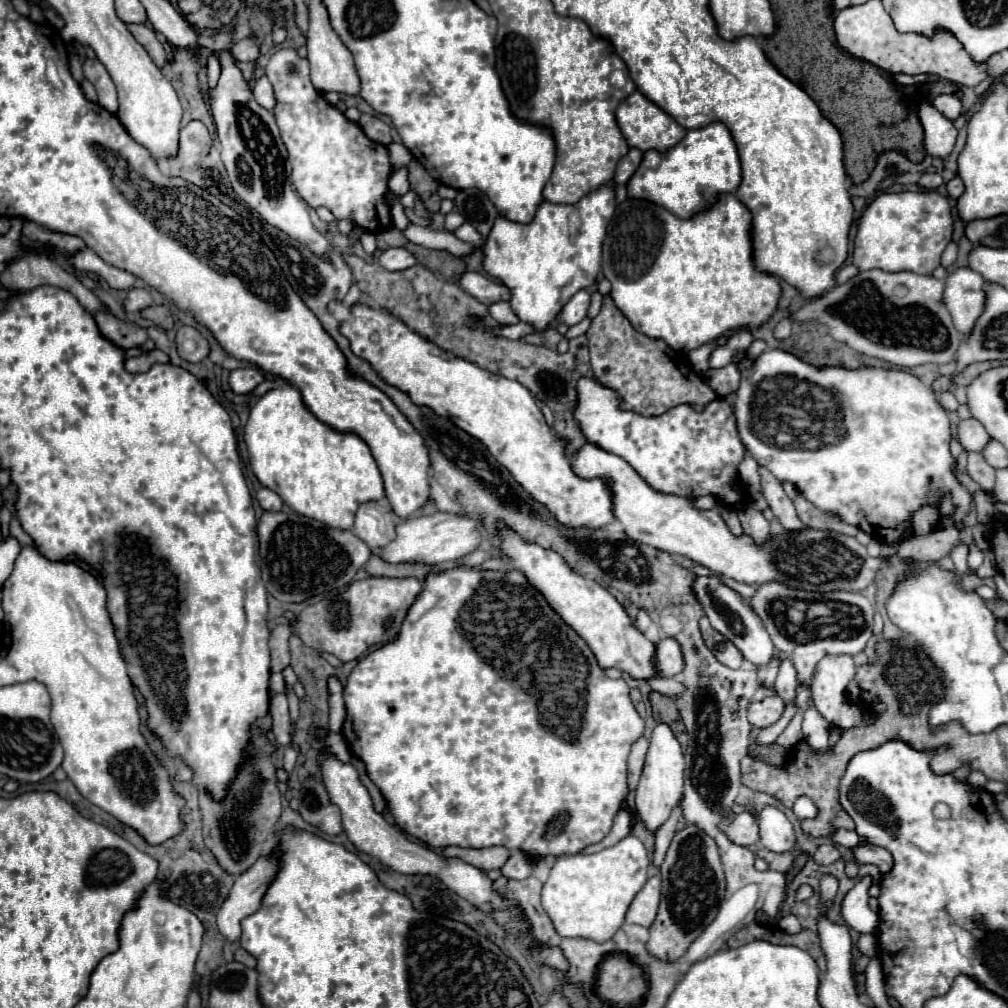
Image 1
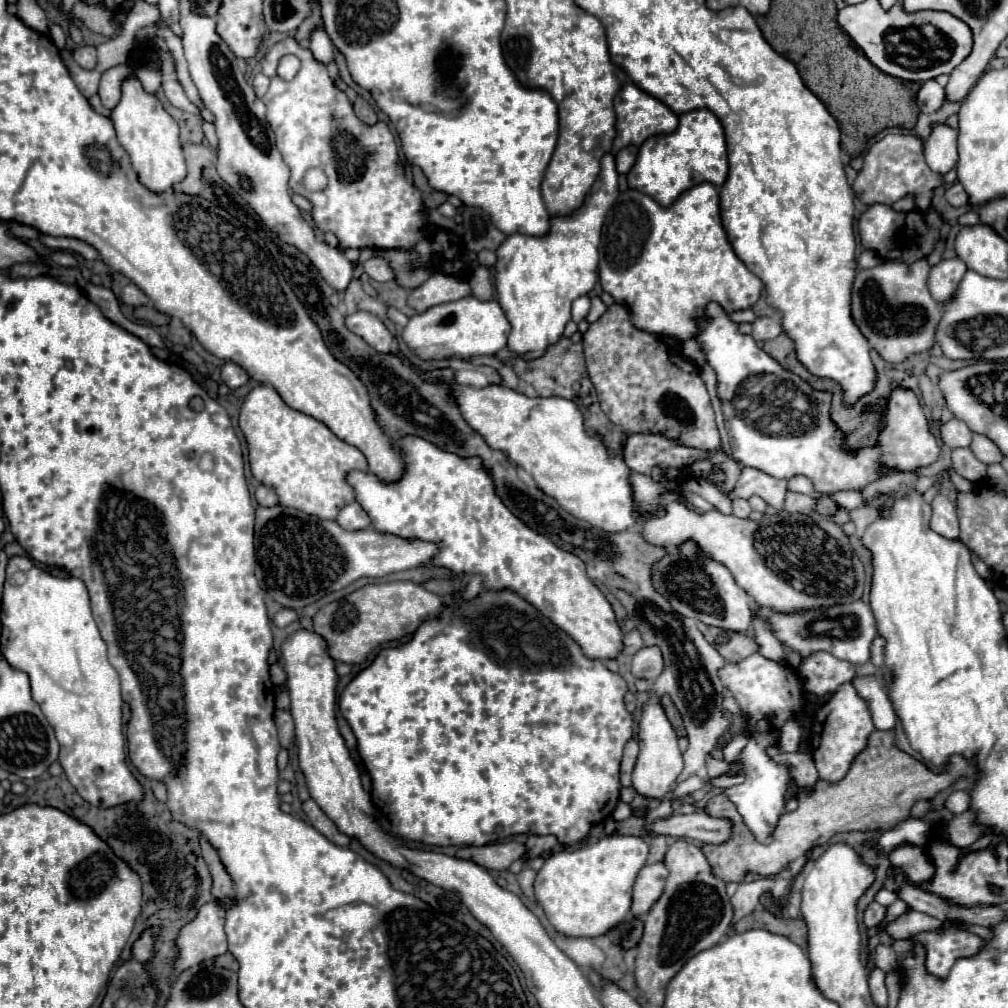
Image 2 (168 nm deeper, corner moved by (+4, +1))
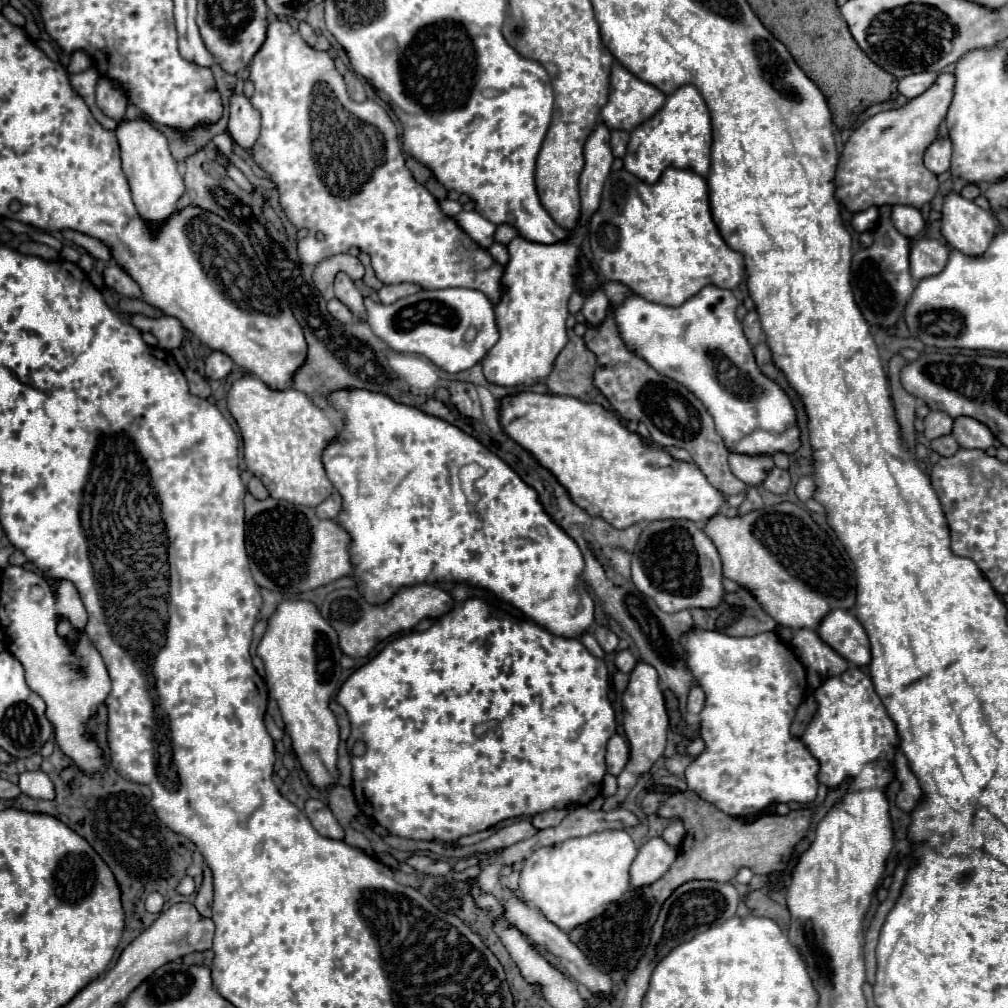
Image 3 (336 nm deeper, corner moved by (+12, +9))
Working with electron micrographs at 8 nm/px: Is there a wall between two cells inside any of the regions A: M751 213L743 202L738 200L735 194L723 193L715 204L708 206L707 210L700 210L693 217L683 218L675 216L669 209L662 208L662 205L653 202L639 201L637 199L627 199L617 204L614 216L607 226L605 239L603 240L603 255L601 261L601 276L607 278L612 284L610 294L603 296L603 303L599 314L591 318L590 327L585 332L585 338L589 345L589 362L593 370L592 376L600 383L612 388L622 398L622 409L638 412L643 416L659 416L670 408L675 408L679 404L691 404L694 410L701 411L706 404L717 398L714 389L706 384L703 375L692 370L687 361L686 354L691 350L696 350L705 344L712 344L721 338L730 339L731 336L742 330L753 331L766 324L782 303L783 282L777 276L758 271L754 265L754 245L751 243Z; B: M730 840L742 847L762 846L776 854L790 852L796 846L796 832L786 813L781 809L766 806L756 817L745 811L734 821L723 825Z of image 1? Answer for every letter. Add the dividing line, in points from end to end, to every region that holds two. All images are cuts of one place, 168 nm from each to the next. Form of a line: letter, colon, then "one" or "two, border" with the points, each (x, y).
A: two, border (610, 294), (615, 306), (638, 331), (659, 338), (685, 354)
B: two, border (758, 816), (759, 831), (760, 845)

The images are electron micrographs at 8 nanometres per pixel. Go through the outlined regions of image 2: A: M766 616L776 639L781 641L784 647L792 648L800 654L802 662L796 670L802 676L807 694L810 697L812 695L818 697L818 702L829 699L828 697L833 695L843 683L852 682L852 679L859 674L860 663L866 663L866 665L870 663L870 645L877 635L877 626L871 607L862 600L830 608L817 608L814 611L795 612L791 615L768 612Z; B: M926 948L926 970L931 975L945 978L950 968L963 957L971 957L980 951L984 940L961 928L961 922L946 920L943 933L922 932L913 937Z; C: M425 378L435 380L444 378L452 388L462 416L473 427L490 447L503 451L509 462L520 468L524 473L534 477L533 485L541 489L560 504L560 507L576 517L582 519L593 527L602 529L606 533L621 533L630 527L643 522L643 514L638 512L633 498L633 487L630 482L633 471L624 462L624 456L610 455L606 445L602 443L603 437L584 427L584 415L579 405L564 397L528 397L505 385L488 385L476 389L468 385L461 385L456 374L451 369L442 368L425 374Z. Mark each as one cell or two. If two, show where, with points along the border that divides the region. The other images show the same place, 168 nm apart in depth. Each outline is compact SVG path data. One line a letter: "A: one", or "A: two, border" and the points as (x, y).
A: two, border (802, 660), (811, 652), (825, 650), (858, 667)
B: one
C: one

